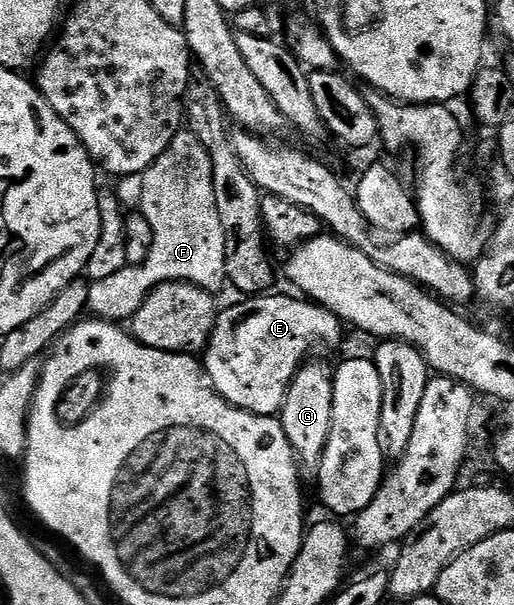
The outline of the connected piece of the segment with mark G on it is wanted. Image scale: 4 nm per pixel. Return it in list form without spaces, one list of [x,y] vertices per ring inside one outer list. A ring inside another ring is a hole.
[[[306,360],[298,369],[289,384],[285,402],[279,414],[279,420],[287,439],[291,443],[297,460],[302,466],[316,466],[325,456],[325,444],[329,434],[334,432],[335,418],[333,415],[333,375],[334,366],[325,361]]]

